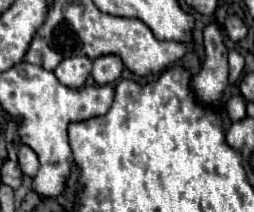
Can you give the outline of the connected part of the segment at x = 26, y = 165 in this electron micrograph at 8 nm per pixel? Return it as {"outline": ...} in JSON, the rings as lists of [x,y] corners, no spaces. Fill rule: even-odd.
{"outline":[[[22,145],[22,147],[20,147],[20,153],[18,153],[18,165],[20,165],[20,169],[22,169],[24,175],[34,177],[34,175],[38,173],[38,165],[40,165],[40,163],[38,163],[36,153],[34,153],[30,147]]]}

